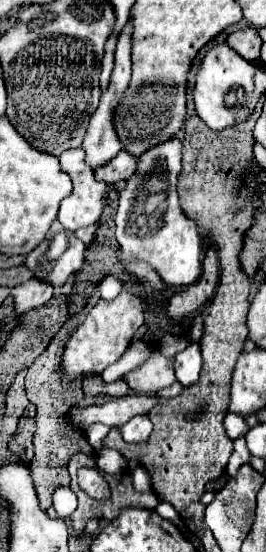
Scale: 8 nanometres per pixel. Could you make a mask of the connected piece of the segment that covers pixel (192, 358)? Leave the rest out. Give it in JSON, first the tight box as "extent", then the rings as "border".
{"extent":[175,344,201,386],"border":[[[189,344],[183,352],[175,356],[175,376],[181,384],[189,386],[199,380],[199,372],[201,372],[199,344]]]}

